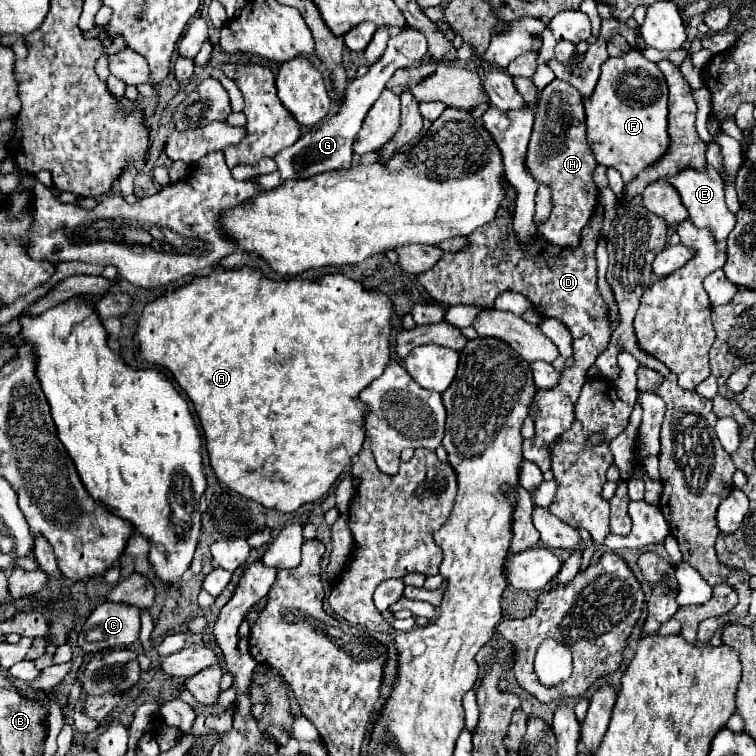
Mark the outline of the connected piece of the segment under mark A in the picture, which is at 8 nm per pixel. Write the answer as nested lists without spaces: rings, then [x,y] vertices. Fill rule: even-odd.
[[[241,267],[241,269],[227,269],[203,275],[189,285],[167,293],[143,309],[137,327],[137,341],[139,351],[149,363],[157,363],[167,367],[179,387],[189,395],[199,415],[201,427],[205,431],[207,451],[211,459],[211,467],[219,481],[223,481],[231,491],[249,497],[269,509],[277,509],[283,513],[293,513],[301,505],[321,499],[329,493],[335,485],[337,477],[351,465],[357,453],[363,449],[365,441],[365,417],[369,407],[359,401],[361,389],[369,385],[375,377],[379,377],[391,361],[391,317],[393,317],[393,301],[385,293],[369,291],[363,283],[353,281],[345,275],[325,275],[321,279],[269,279],[259,269]]]

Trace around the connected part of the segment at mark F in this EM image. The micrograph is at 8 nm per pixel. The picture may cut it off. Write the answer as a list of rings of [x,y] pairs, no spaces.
[[[633,49],[625,57],[609,57],[601,65],[601,77],[599,83],[591,95],[591,99],[585,101],[585,115],[587,115],[587,141],[593,149],[593,155],[597,163],[615,167],[621,175],[625,185],[633,181],[641,171],[657,163],[665,153],[669,151],[669,89],[665,75],[657,67],[657,63],[647,61],[637,49]]]

